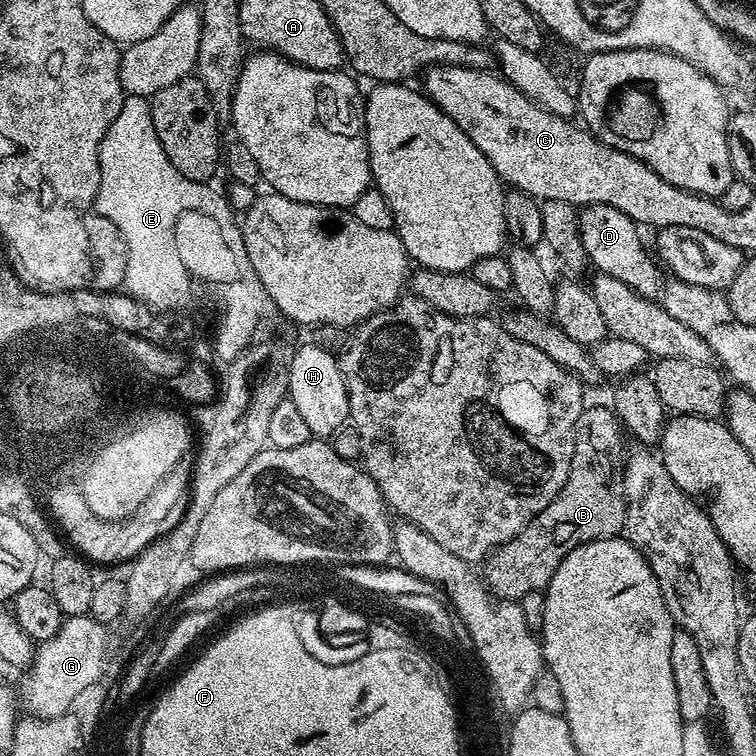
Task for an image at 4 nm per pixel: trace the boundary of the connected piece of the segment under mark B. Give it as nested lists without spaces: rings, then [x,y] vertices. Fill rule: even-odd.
[[[585,407],[576,423],[572,465],[562,490],[514,539],[483,561],[482,579],[497,600],[519,602],[526,594],[544,592],[550,578],[554,578],[554,570],[558,570],[570,550],[586,542],[609,540],[624,532],[626,443],[623,439],[622,425],[611,407]]]

